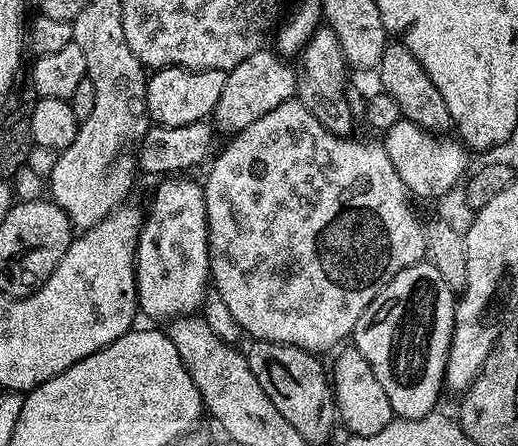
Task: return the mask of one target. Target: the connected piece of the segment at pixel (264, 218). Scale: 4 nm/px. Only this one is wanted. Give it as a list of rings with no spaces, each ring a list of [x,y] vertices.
[[[292,99],[276,106],[268,114],[257,118],[243,132],[234,133],[227,145],[218,149],[217,155],[210,161],[206,169],[207,180],[202,181],[205,198],[205,214],[207,215],[207,241],[209,242],[209,258],[211,259],[210,283],[214,291],[225,298],[225,306],[237,318],[244,333],[252,341],[268,340],[281,342],[289,346],[303,348],[312,354],[323,354],[326,348],[334,349],[342,345],[343,340],[352,335],[357,326],[357,318],[365,314],[365,306],[381,294],[381,290],[401,270],[420,263],[427,250],[427,233],[424,225],[419,225],[415,212],[411,209],[407,187],[401,182],[397,170],[393,170],[393,162],[389,162],[389,154],[385,154],[382,143],[371,140],[355,140],[346,136],[335,136],[324,130],[303,105],[294,104]]]

